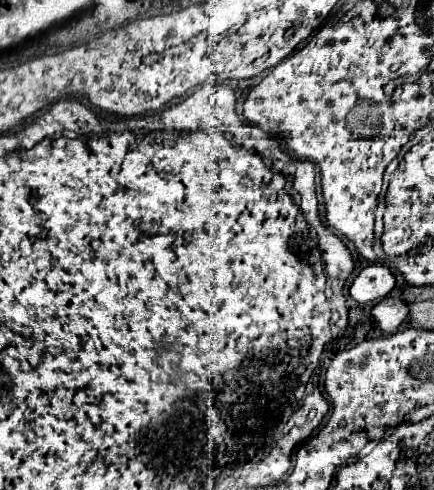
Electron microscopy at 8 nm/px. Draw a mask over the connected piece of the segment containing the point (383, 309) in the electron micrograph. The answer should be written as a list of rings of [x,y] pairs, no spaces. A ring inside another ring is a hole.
[[[382,298],[374,308],[372,308],[372,318],[376,320],[378,328],[382,334],[392,334],[398,330],[402,320],[406,318],[408,308],[406,302],[400,298]]]

